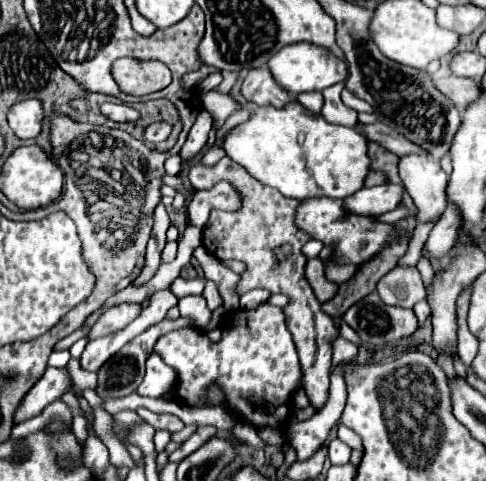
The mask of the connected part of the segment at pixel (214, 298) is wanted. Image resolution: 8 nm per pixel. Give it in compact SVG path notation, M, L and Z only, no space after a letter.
M208 281L206 289L204 289L204 299L206 299L206 303L208 303L208 309L216 309L216 307L222 305L222 299L220 299L220 295L218 295L218 289L214 287L212 281Z

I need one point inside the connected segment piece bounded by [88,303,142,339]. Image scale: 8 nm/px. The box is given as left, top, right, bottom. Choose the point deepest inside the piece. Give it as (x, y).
(117, 318)

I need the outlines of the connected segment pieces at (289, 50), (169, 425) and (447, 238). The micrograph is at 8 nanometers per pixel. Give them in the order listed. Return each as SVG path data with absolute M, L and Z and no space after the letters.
M296 43L284 47L268 61L268 69L274 75L276 83L292 95L300 95L306 91L322 91L346 77L346 63L336 59L328 49L320 49L312 43Z
M138 409L138 415L146 421L146 423L150 423L154 429L166 429L166 431L182 431L182 427L184 427L184 423L178 419L178 417L174 417L174 415L156 415L156 413L152 413L152 411L148 411L148 409Z
M450 205L444 211L438 225L434 225L434 229L430 231L430 237L426 241L430 255L436 259L442 259L446 251L454 245L460 229L462 229L462 215L458 213L458 209L454 209L454 205Z

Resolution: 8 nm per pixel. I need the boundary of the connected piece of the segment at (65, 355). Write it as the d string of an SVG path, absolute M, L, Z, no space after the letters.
M54 351L48 359L48 365L52 367L66 367L70 361L70 351Z

